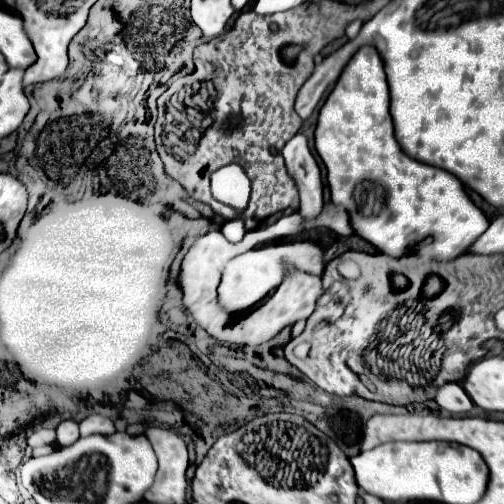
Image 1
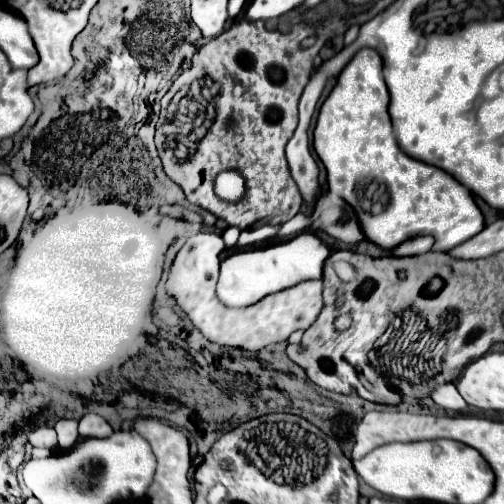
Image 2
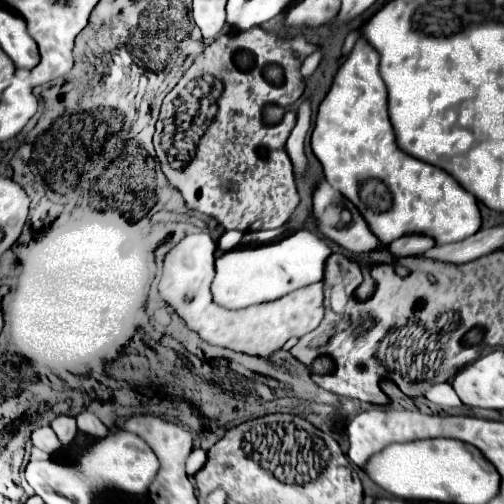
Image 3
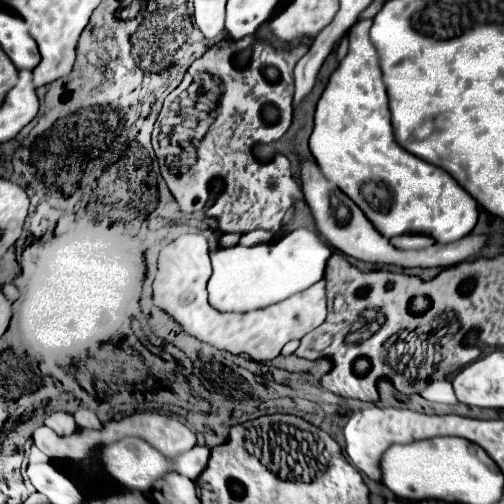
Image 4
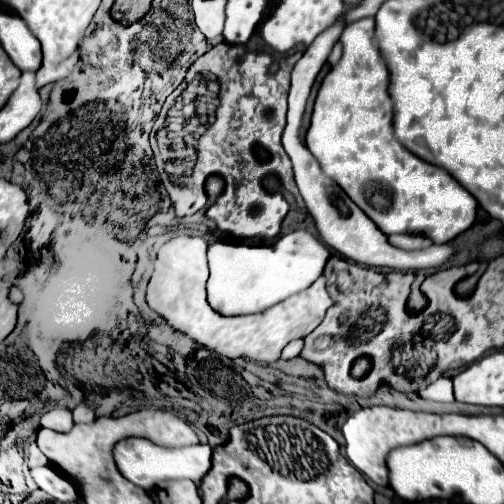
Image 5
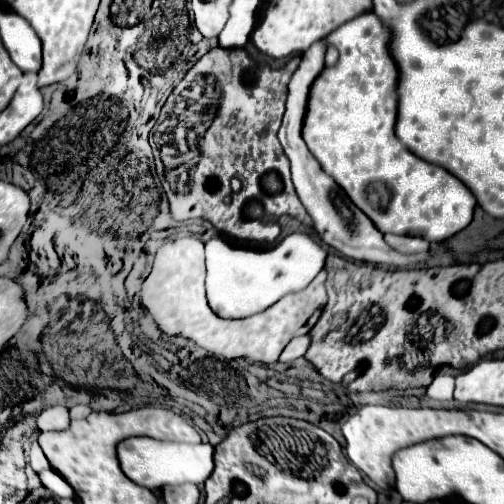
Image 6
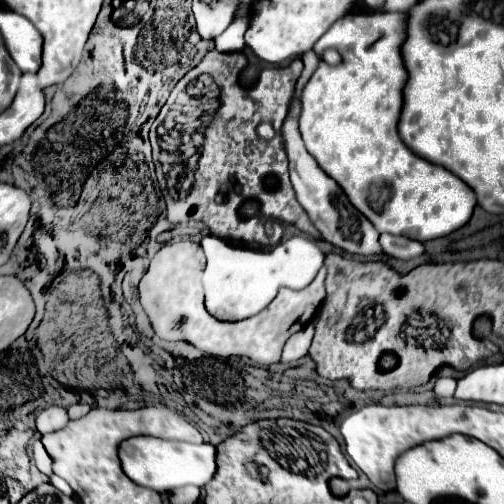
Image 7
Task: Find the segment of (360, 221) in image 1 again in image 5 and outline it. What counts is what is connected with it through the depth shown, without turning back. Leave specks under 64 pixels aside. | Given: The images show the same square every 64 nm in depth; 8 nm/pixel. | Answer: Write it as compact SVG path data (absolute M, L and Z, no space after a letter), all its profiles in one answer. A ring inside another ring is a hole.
M364 18L364 20L356 20L352 24L348 24L342 32L342 38L340 42L344 44L344 54L342 54L342 60L326 74L320 90L318 90L318 96L316 96L316 104L314 104L314 112L312 112L312 122L310 122L310 130L306 134L306 146L308 150L314 154L314 158L320 162L322 170L326 176L330 176L350 198L352 202L356 202L356 206L386 234L422 234L422 236L428 236L432 238L434 244L446 244L446 242L452 242L458 234L462 234L464 230L468 230L474 220L476 220L476 200L470 196L468 190L460 188L460 184L440 166L434 166L434 164L428 164L424 160L420 160L418 156L414 156L412 152L408 152L396 138L394 138L394 130L392 130L392 104L390 104L390 96L388 96L388 70L386 70L386 64L380 56L380 52L376 50L374 42L372 42L372 30L374 30L374 18Z

